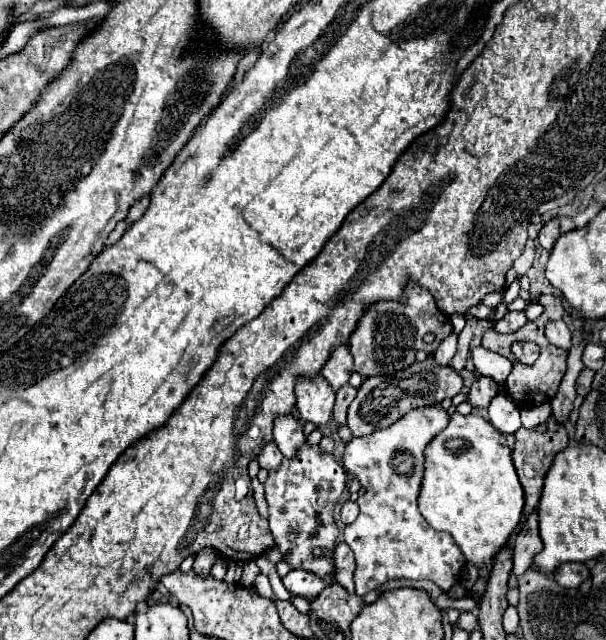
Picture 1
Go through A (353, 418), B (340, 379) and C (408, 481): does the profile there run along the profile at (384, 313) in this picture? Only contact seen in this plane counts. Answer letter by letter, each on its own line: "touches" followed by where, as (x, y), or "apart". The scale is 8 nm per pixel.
A: touches (390, 374)
B: touches (351, 357)
C: apart

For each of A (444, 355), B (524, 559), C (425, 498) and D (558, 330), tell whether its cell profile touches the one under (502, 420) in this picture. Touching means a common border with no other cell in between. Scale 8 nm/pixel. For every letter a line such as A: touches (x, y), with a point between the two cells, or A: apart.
A: apart
B: apart
C: touches (495, 428)
D: apart

